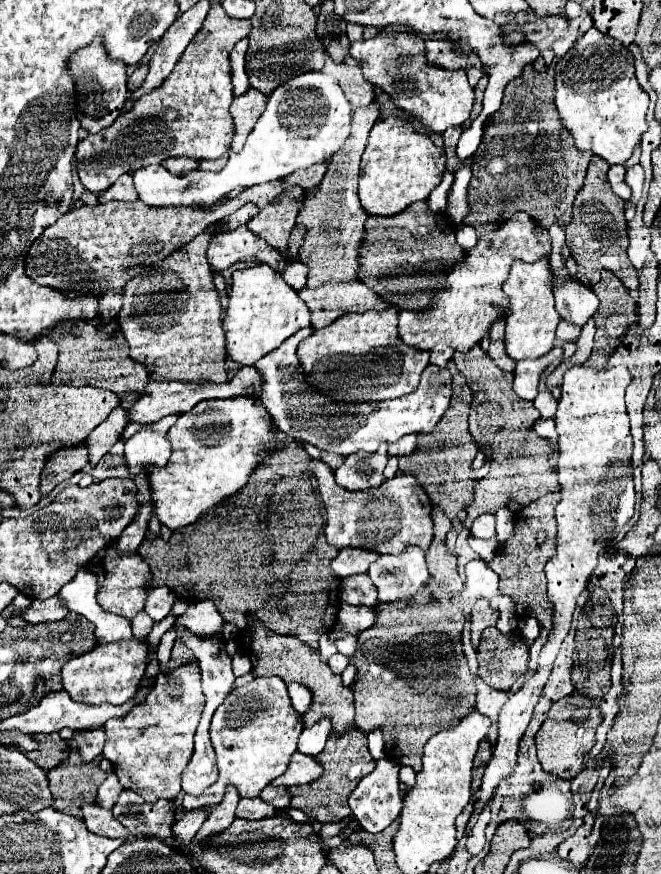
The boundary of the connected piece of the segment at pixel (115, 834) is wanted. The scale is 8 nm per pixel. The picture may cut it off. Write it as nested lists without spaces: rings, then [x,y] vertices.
[[[83,804],[83,820],[85,826],[99,836],[107,836],[107,838],[125,838],[127,842],[133,842],[135,836],[131,836],[125,826],[121,826],[111,810],[101,808],[99,804]]]

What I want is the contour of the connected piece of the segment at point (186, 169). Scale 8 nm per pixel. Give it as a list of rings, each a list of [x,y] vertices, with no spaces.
[[[173,158],[173,160],[163,162],[163,166],[175,176],[185,176],[185,174],[197,170],[197,164],[199,164],[197,160],[189,160],[189,158]]]

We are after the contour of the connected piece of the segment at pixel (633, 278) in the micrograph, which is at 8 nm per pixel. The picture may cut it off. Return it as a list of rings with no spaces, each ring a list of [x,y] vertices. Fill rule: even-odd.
[[[593,156],[589,162],[585,186],[579,190],[575,204],[573,204],[573,220],[567,224],[567,244],[571,248],[571,254],[577,262],[577,280],[585,286],[591,286],[591,268],[599,270],[611,270],[615,272],[627,290],[637,290],[639,278],[637,270],[627,258],[627,220],[625,220],[625,202],[611,190],[607,180],[609,164],[601,160],[599,156]]]

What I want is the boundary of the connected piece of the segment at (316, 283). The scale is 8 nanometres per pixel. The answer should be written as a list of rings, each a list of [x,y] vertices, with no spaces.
[[[371,102],[367,108],[357,108],[353,112],[353,120],[351,120],[351,134],[349,140],[343,144],[341,152],[337,152],[337,156],[329,158],[329,166],[327,166],[327,174],[323,178],[323,182],[313,190],[311,196],[307,196],[299,208],[297,214],[297,224],[305,228],[305,240],[299,248],[299,260],[303,264],[307,264],[309,268],[309,278],[303,290],[299,290],[299,298],[307,304],[309,312],[311,312],[311,326],[313,328],[325,328],[329,326],[333,320],[337,320],[339,316],[345,314],[361,314],[367,310],[385,310],[389,308],[387,302],[383,302],[375,292],[371,292],[357,276],[357,268],[359,268],[359,248],[361,248],[361,240],[365,236],[365,220],[367,220],[367,212],[361,208],[359,204],[359,196],[357,196],[357,178],[359,178],[359,160],[361,154],[365,150],[367,144],[367,136],[373,128],[373,124],[379,120],[379,104]]]

